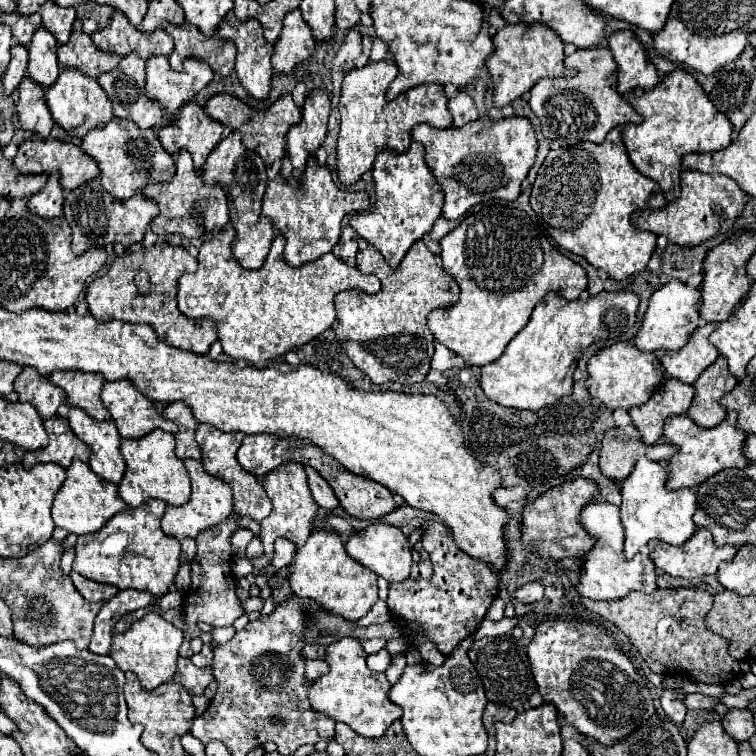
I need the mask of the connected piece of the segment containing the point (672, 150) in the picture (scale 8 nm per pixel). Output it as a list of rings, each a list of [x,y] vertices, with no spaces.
[[[685,70],[667,74],[653,90],[631,90],[625,94],[635,112],[643,116],[641,124],[627,124],[621,130],[629,160],[647,178],[655,180],[667,202],[679,198],[679,172],[681,156],[687,152],[717,152],[727,148],[733,140],[733,128],[727,116],[723,116],[705,96],[699,82]]]

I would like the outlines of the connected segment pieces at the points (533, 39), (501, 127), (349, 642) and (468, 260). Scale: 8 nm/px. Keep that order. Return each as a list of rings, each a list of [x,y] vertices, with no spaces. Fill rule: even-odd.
[[[507,24],[493,36],[495,52],[487,58],[487,70],[493,78],[493,104],[503,108],[521,94],[529,92],[531,86],[541,78],[567,78],[573,76],[563,64],[563,42],[555,32],[543,28],[543,24]]]
[[[511,116],[483,124],[469,122],[463,128],[437,130],[429,124],[417,124],[411,130],[415,142],[425,148],[425,162],[431,168],[443,196],[443,218],[457,220],[469,208],[487,200],[517,200],[521,182],[527,178],[537,154],[537,138],[533,126],[523,116]]]
[[[343,638],[325,648],[325,662],[329,664],[329,672],[319,676],[311,688],[307,690],[311,708],[331,716],[335,722],[343,722],[351,726],[363,738],[379,738],[385,730],[399,720],[401,708],[389,700],[389,688],[383,672],[373,672],[365,664],[365,650],[361,642],[355,638]]]
[[[499,204],[485,206],[479,212],[469,214],[455,230],[451,230],[441,240],[441,260],[443,270],[449,276],[453,276],[453,280],[459,284],[461,298],[455,306],[447,310],[431,312],[427,324],[435,340],[447,346],[457,356],[461,356],[467,366],[485,366],[489,362],[495,362],[503,354],[507,344],[517,336],[517,332],[521,332],[527,326],[535,304],[547,292],[557,292],[567,300],[577,300],[581,292],[587,288],[585,270],[571,258],[555,250],[549,238],[545,238],[537,230],[535,222],[525,212],[517,208],[505,208]]]

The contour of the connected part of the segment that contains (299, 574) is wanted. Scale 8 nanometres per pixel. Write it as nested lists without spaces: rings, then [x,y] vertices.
[[[327,530],[311,532],[307,544],[297,548],[289,564],[289,586],[295,596],[311,598],[327,612],[335,612],[353,622],[363,618],[377,602],[377,576],[359,562],[353,562],[347,556],[339,534]]]

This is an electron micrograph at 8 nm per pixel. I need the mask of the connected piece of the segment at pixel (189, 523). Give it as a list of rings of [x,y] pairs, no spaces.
[[[187,460],[185,462],[187,466],[187,472],[189,472],[189,478],[191,478],[191,500],[183,506],[167,506],[165,510],[165,516],[161,518],[161,530],[167,534],[167,536],[173,536],[177,540],[183,540],[183,538],[195,538],[201,530],[207,530],[223,520],[227,520],[227,516],[233,512],[233,500],[231,500],[231,488],[207,474],[201,466],[199,460]]]

